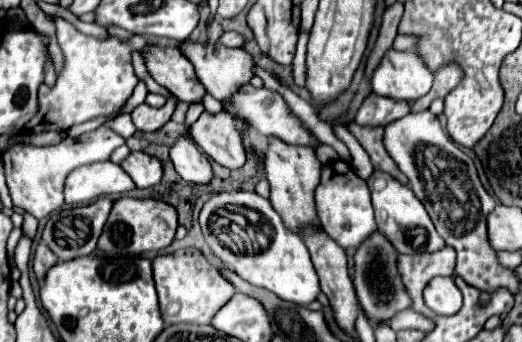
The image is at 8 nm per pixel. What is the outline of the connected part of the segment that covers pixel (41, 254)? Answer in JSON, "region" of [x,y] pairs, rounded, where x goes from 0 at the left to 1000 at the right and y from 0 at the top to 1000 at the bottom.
{"region":[[[84,708],[73,713],[69,737],[65,737],[65,760],[61,760],[61,784],[69,795],[69,813],[80,819],[88,807],[88,795],[111,766],[111,754],[92,731],[92,719],[84,719]]]}

